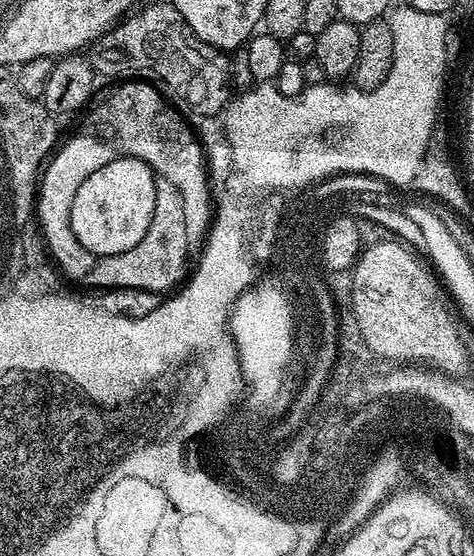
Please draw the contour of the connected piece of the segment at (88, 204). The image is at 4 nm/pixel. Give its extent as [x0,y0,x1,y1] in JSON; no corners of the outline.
[73,158,157,255]

